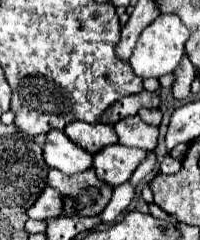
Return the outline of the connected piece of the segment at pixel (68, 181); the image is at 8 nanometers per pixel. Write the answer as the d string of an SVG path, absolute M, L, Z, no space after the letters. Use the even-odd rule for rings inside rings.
M58 169L48 171L48 185L60 191L64 199L64 215L98 215L112 197L112 187L102 183L96 171L80 171L78 175L62 175Z

